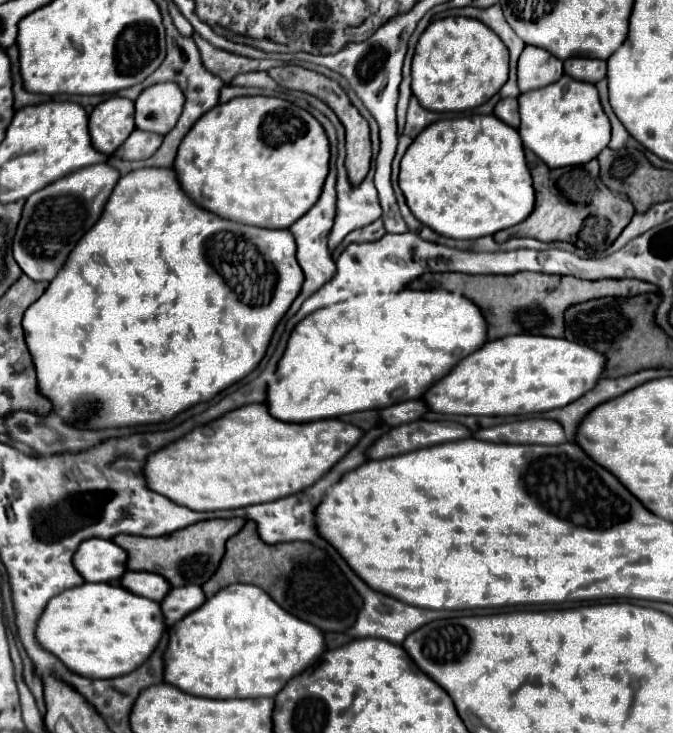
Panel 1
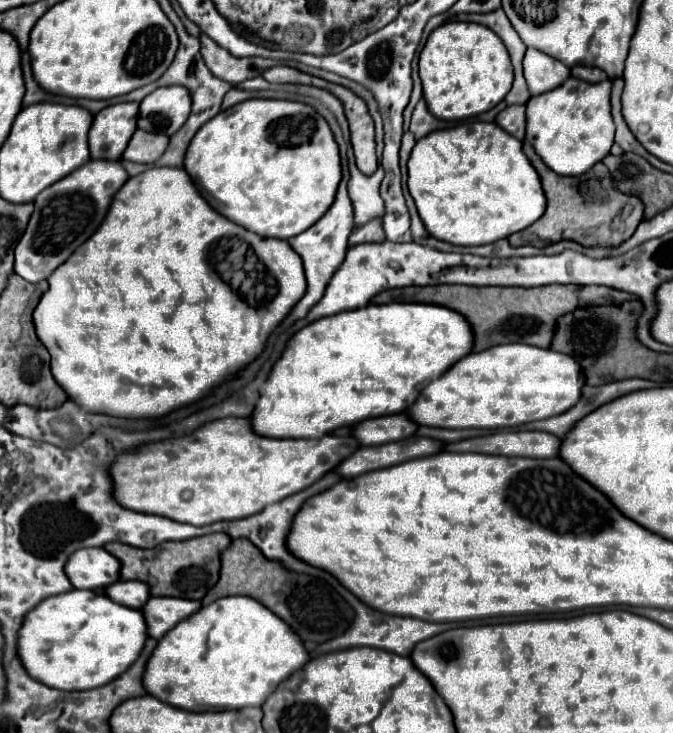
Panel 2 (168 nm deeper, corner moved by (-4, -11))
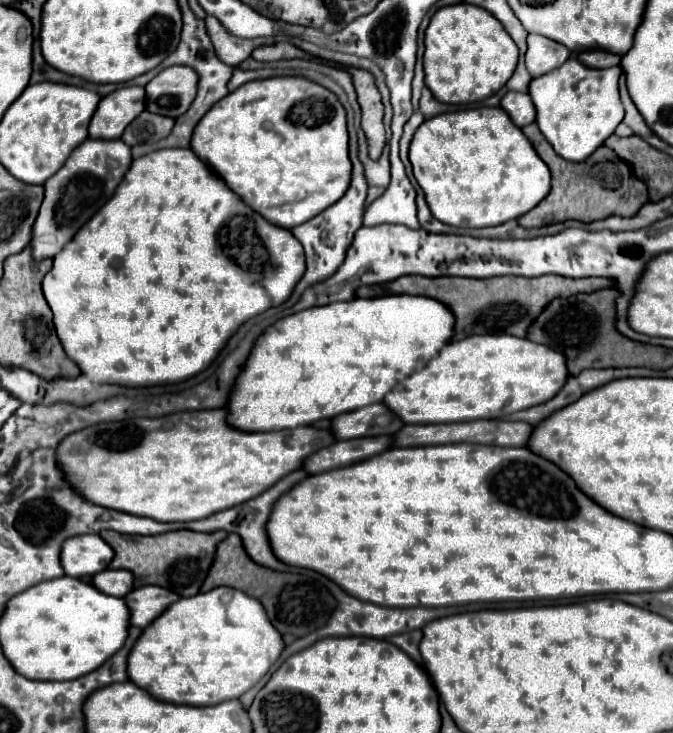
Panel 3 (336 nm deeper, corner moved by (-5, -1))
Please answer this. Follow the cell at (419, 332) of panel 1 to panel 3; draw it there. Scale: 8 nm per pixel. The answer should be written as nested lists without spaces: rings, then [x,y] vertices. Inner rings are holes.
[[[426,296],[354,298],[296,312],[256,340],[230,394],[228,422],[252,432],[288,430],[382,402],[400,380],[434,358],[452,334],[450,308]]]

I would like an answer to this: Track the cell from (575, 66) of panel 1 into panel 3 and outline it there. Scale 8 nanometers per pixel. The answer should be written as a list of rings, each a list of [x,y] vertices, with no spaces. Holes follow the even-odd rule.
[[[602,50],[582,52],[576,58],[584,66],[588,66],[588,68],[610,68],[610,66],[618,66],[620,64],[620,56],[616,56],[616,54],[604,54]]]

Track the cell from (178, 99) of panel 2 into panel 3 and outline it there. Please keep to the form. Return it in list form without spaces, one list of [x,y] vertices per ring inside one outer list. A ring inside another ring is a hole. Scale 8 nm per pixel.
[[[186,66],[162,70],[146,84],[146,110],[152,114],[178,118],[196,96],[198,74]]]

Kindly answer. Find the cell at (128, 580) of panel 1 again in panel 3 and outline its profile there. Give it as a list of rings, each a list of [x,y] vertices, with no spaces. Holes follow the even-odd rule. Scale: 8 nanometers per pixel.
[[[104,570],[100,574],[94,574],[92,584],[104,594],[124,598],[134,590],[134,576],[128,570]]]

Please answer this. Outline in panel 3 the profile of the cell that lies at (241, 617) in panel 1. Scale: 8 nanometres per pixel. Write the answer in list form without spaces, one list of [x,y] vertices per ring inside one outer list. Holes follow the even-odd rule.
[[[220,586],[192,598],[180,598],[176,606],[170,606],[152,626],[148,626],[128,656],[128,676],[130,680],[150,692],[154,698],[170,704],[190,704],[208,706],[220,704],[224,700],[240,698],[250,690],[260,678],[270,670],[270,666],[280,658],[286,644],[282,634],[268,622],[266,608],[256,598],[244,594],[242,590]]]

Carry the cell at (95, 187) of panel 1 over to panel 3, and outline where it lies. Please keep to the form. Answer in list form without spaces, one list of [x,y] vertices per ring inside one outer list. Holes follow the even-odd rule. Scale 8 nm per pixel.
[[[88,138],[86,142],[82,142],[70,154],[64,168],[44,184],[44,200],[30,236],[32,260],[40,262],[46,258],[54,258],[74,238],[74,234],[112,198],[116,186],[128,172],[130,162],[130,148],[120,140]]]

